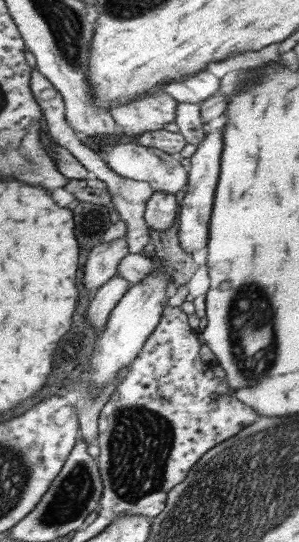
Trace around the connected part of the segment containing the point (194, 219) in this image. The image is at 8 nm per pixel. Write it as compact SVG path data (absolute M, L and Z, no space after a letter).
M222 130L210 131L196 145L195 151L190 156L190 167L187 167L186 192L180 200L178 210L177 239L186 254L193 254L193 250L207 246L208 227L213 203L213 194L218 182L219 158L222 148Z

